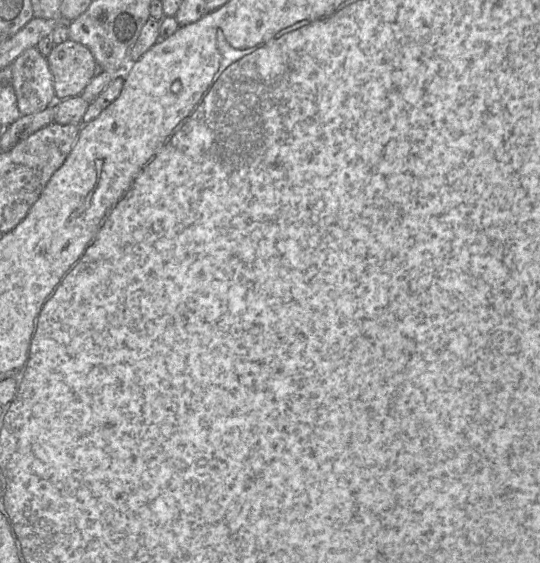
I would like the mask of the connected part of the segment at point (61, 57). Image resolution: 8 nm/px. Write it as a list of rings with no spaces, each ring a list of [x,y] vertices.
[[[69,39],[55,45],[46,58],[53,75],[57,101],[80,95],[98,68],[91,51]]]

